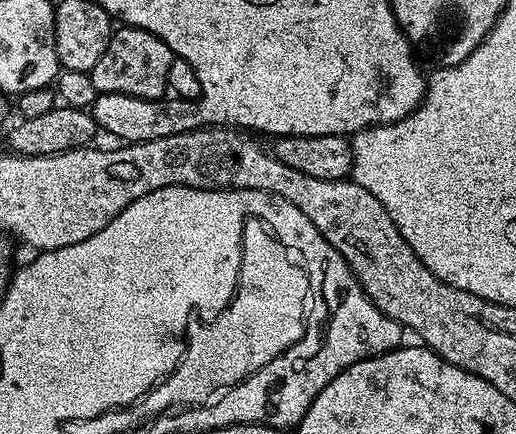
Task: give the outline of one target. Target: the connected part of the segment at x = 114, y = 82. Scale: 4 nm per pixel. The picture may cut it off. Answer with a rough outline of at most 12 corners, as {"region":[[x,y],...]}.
{"region":[[139,26],[110,35],[88,72],[99,94],[159,99],[175,57]]}

